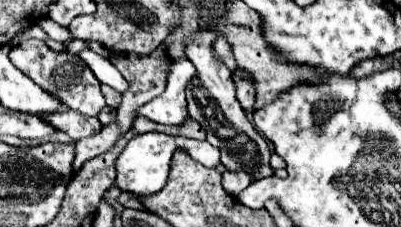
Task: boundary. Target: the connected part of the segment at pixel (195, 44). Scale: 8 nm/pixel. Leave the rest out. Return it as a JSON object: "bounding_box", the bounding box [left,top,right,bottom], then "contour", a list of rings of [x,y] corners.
{"bounding_box":[184,29,272,179],"contour":[[[196,29],[192,37],[184,39],[186,57],[196,67],[196,75],[186,87],[190,117],[206,129],[208,143],[220,149],[222,165],[226,169],[230,171],[242,169],[250,173],[252,179],[270,177],[272,169],[270,169],[268,143],[248,121],[246,113],[240,109],[240,103],[236,99],[236,85],[232,79],[232,71],[214,55],[214,41],[216,41],[216,35],[210,29]]]}

